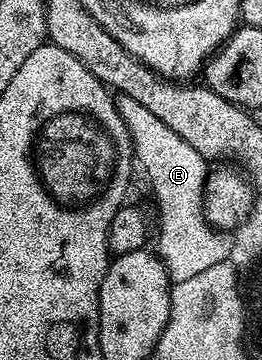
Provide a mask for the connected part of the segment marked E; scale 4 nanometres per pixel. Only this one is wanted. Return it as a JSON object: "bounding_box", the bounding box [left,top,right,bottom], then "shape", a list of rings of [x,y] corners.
{"bounding_box":[114,95,232,284],"shape":[[[118,95],[114,105],[130,134],[137,166],[150,178],[150,187],[154,190],[155,197],[158,198],[156,231],[159,231],[159,235],[156,254],[166,266],[171,284],[188,281],[190,278],[204,273],[204,269],[212,269],[212,265],[227,262],[232,253],[231,232],[217,230],[209,225],[203,212],[203,195],[208,172],[207,159],[200,153],[196,153],[196,149],[192,149],[192,145],[188,145],[188,141],[184,141],[184,137],[180,137],[175,131],[168,129],[168,125],[164,125],[164,121],[159,121],[149,109],[144,109],[144,105],[138,104],[134,98]]]}

